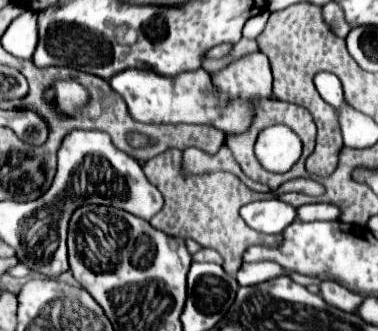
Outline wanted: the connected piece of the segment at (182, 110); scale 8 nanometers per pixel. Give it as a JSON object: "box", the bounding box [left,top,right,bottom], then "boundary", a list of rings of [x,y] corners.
{"box":[110,52,272,134],"boundary":[[[262,52],[248,54],[218,74],[208,74],[204,70],[184,72],[180,76],[164,78],[152,70],[124,70],[110,80],[112,90],[116,90],[128,104],[130,114],[138,122],[154,124],[212,124],[224,134],[244,132],[252,120],[252,98],[272,96],[272,72],[268,58]]]}

